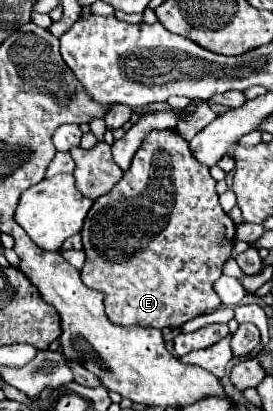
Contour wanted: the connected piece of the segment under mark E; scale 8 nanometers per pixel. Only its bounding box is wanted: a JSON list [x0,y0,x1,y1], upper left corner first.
[80,129,236,329]

